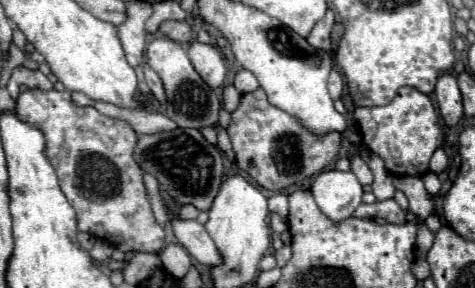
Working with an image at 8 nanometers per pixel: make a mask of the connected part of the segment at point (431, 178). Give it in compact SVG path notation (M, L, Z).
M432 171L424 173L424 175L422 175L422 181L424 181L424 187L426 187L426 191L428 191L430 195L438 194L440 187L442 187L442 183L440 183L438 175L436 175L436 173L432 173Z

